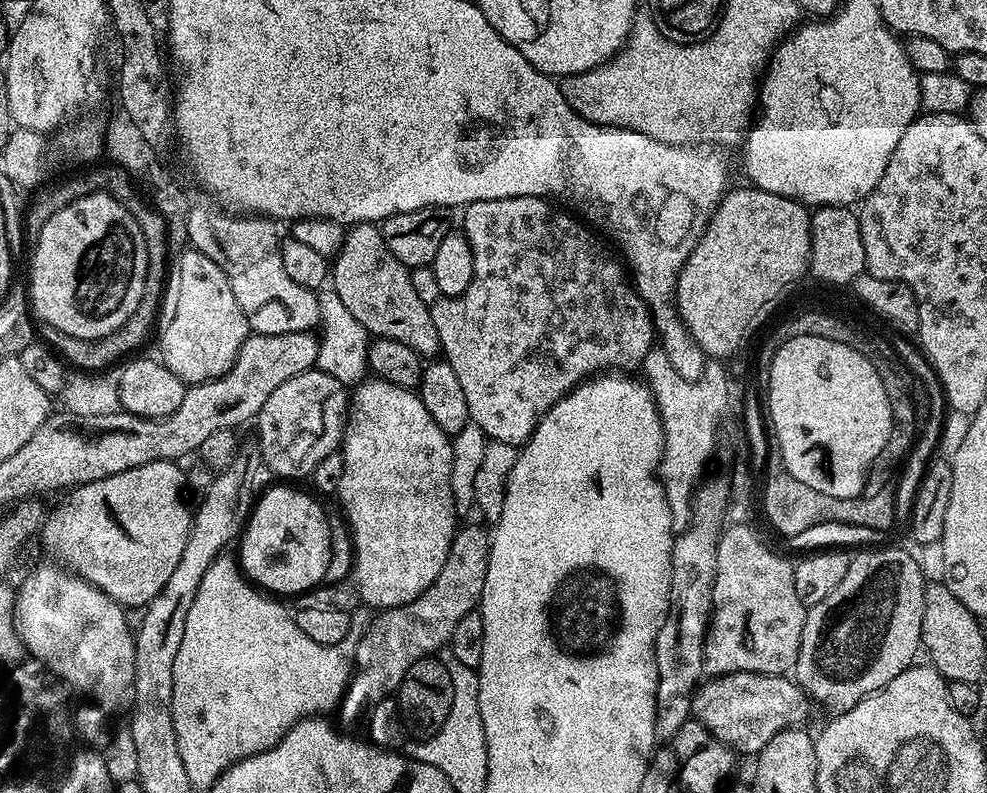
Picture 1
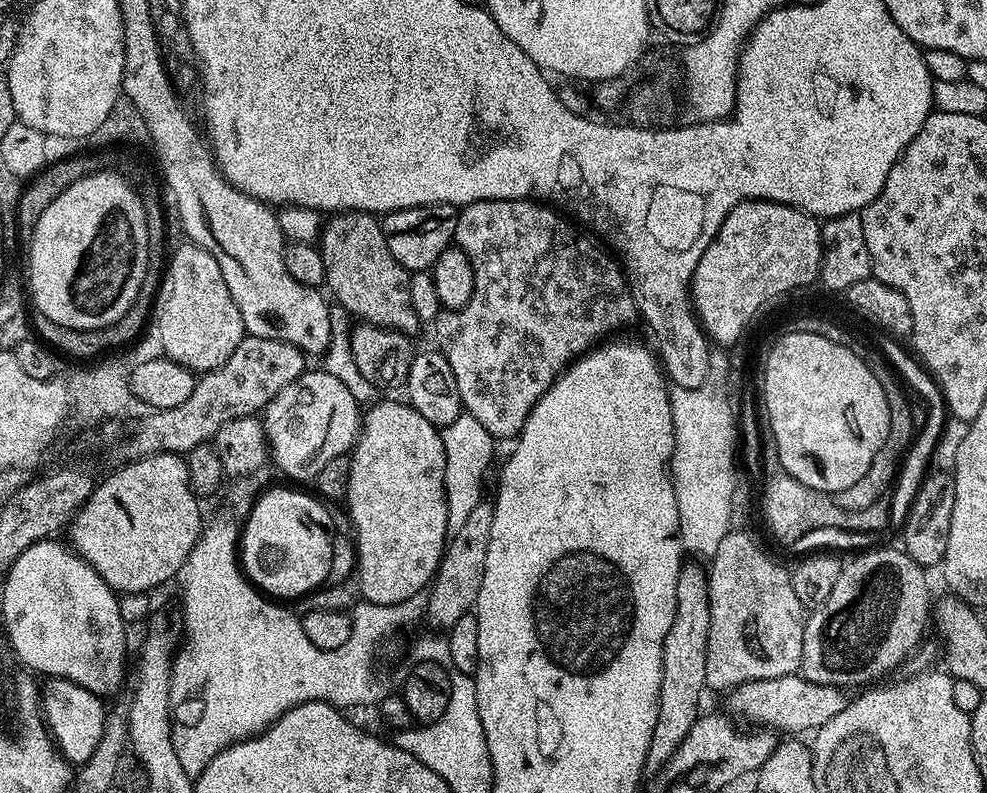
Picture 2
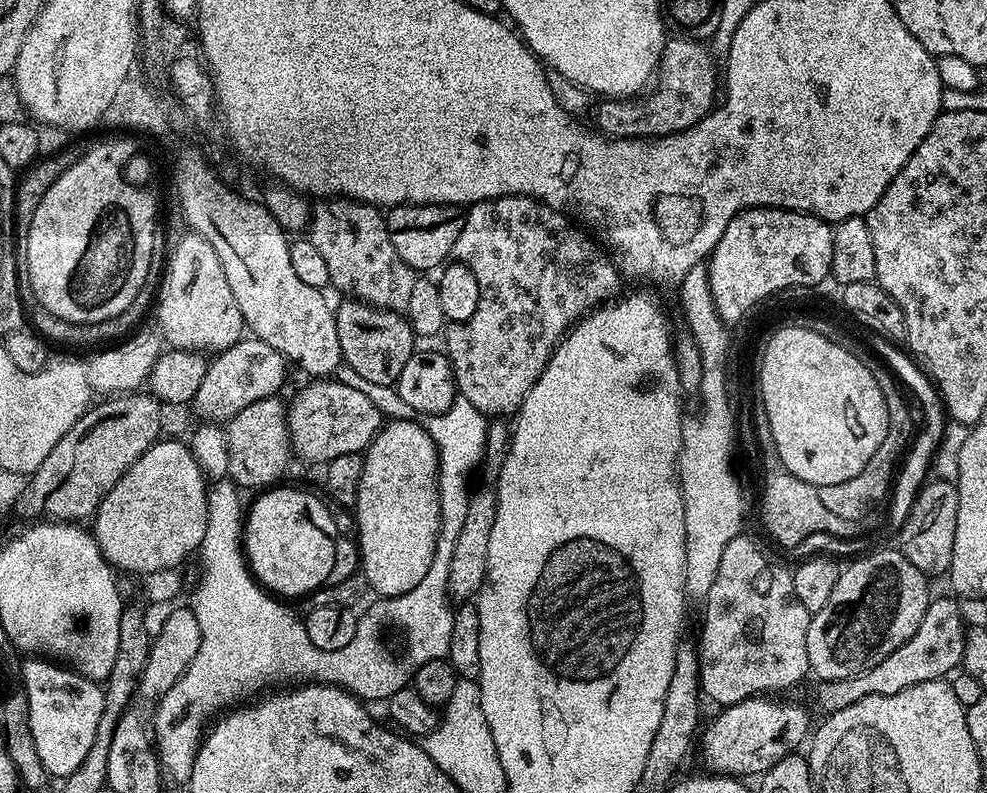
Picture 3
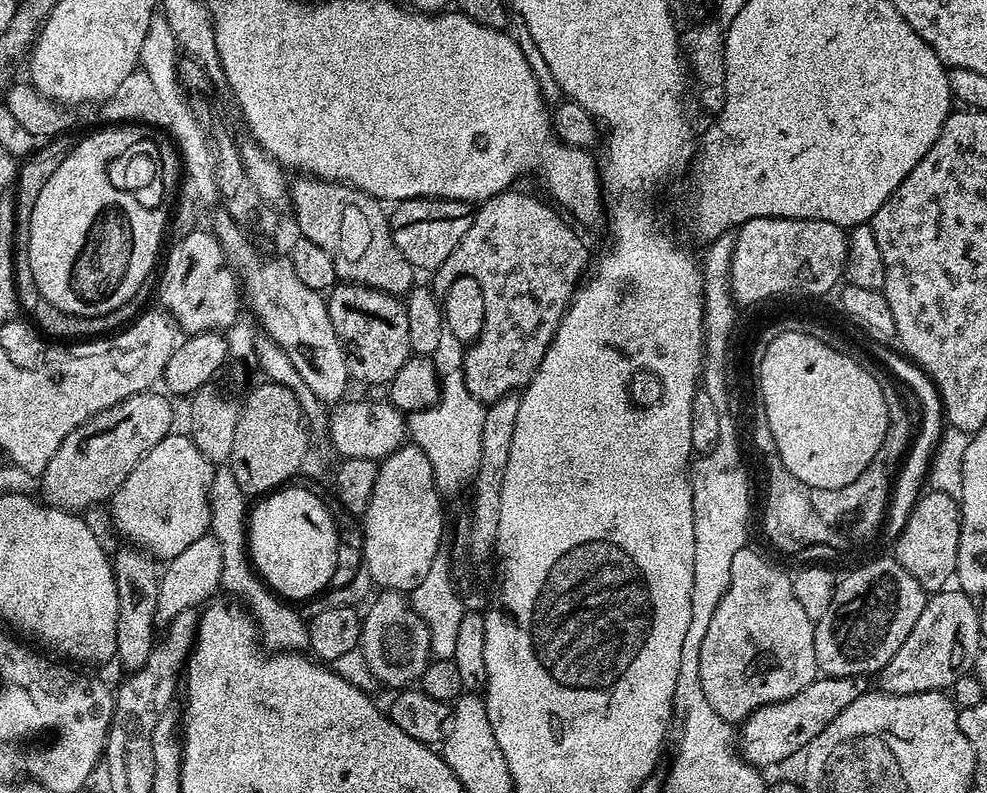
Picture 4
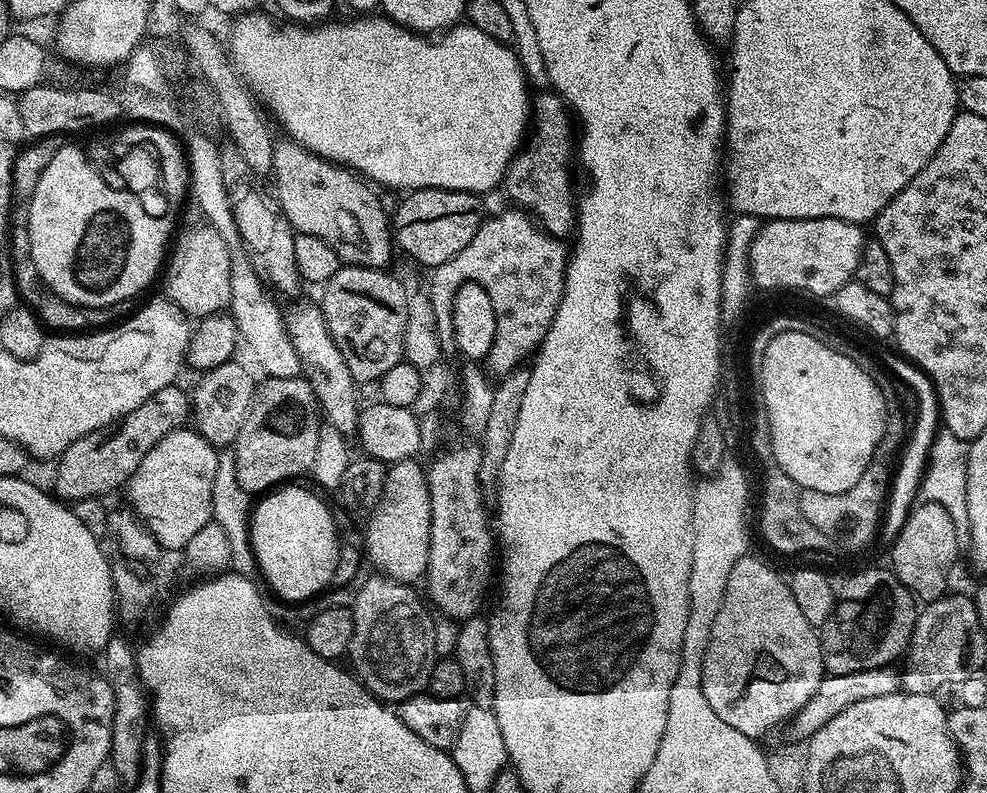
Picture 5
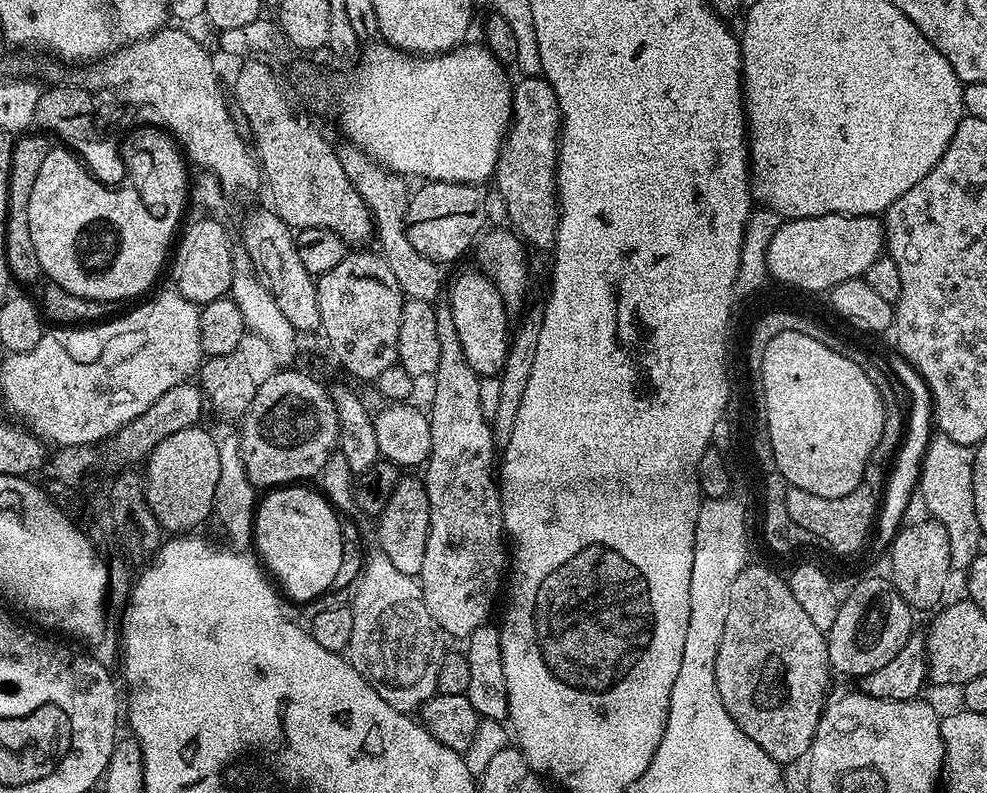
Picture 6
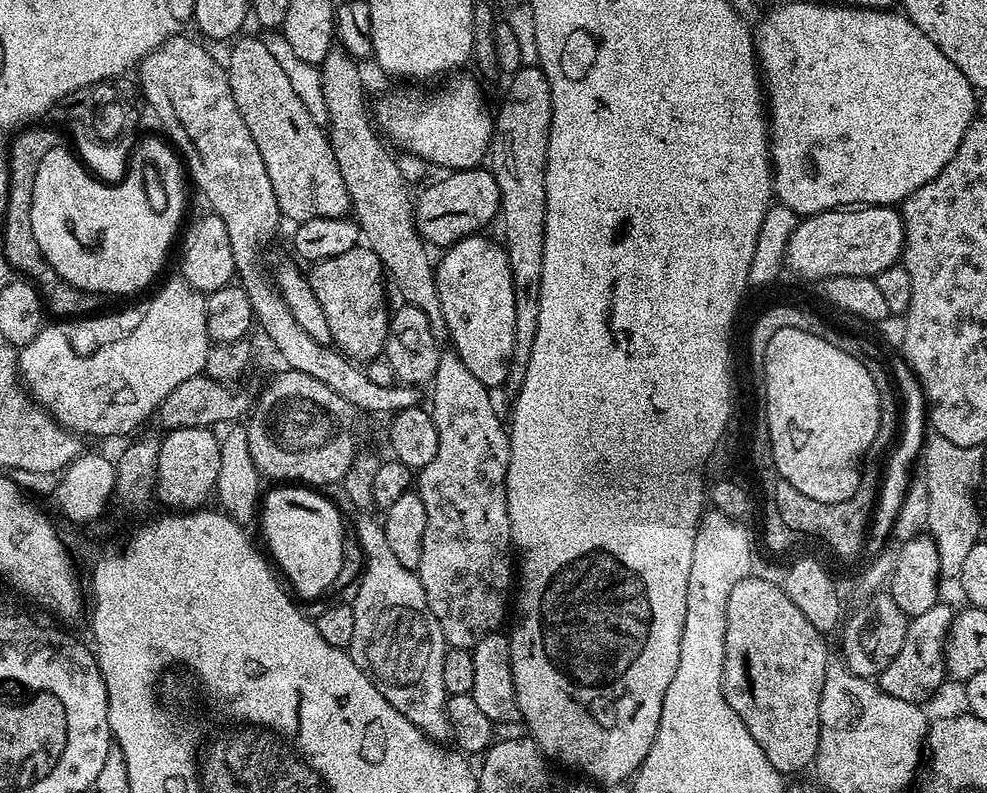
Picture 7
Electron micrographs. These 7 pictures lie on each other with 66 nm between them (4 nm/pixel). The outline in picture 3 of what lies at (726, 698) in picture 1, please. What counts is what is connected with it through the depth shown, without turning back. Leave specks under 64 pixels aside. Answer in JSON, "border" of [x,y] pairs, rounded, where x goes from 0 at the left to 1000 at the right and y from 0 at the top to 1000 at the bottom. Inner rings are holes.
{"border":[[[965,754],[941,755],[940,768],[934,779],[934,789],[930,789],[928,798],[917,812],[910,815],[906,825],[894,830],[890,840],[879,842],[873,850],[861,855],[828,861],[826,864],[828,890],[835,897],[835,900],[842,900],[849,895],[857,895],[857,890],[878,878],[910,875],[927,863],[954,858],[961,850],[968,849],[977,831],[977,803],[979,801],[977,777],[968,759],[970,760]]]}

